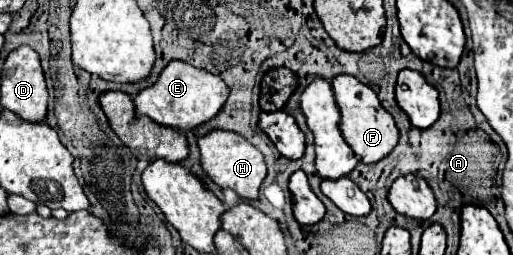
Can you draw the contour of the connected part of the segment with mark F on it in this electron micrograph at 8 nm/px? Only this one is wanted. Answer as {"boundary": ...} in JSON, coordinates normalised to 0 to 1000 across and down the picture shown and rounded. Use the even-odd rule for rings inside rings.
{"boundary":[[[661,290],[645,314],[649,361],[653,361],[653,392],[665,439],[665,525],[673,541],[673,557],[684,573],[684,588],[704,620],[704,635],[723,643],[735,635],[743,620],[750,620],[774,565],[778,549],[778,510],[762,463],[758,439],[747,431],[735,369],[727,361],[727,345],[719,345],[715,329],[700,322],[692,298],[680,290]]]}

